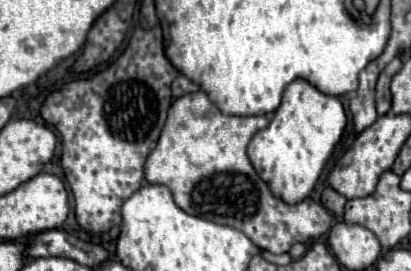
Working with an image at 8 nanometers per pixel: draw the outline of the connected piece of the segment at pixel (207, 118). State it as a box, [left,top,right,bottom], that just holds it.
[145,91,331,253]

